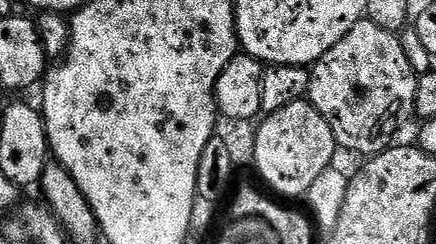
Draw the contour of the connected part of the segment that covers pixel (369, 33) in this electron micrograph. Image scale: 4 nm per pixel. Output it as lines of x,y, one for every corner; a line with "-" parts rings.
368,19
357,21
352,27
352,31
348,31
348,35
344,35
344,39
340,39
340,43
336,43
336,47
332,47
321,57
319,61
315,61
310,69
310,91
308,100
316,111
320,111
320,115
324,115
324,119
328,123
328,127
332,127
332,135
335,142
339,146
342,145
350,153
363,153
363,158
369,159
376,153
383,153
385,149
391,148
395,144
394,136
398,133
398,128
405,123
414,113
414,100
416,99
416,87
418,86
419,74
414,72
412,63
408,63
408,55
404,55
404,47
402,46
402,38
398,33
389,33
384,27
380,27
376,23
372,23

